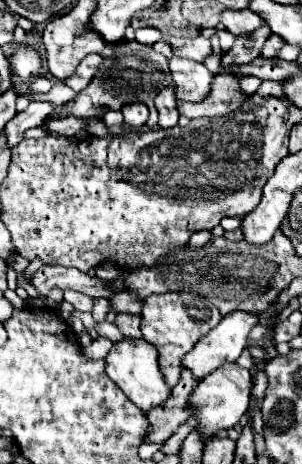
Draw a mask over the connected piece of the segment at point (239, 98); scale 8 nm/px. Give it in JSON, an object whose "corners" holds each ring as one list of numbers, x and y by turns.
{"corners":[[220,74,212,82,212,90,200,102,176,100,180,116,200,118,200,116,228,116,230,112,242,108,246,96,242,94,234,74]]}

